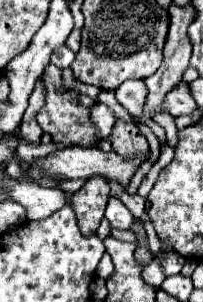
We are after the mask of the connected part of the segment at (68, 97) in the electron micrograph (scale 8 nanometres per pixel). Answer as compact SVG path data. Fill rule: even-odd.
M49 64L47 70L43 72L41 82L45 86L45 106L37 114L37 124L43 128L43 132L51 134L53 140L57 140L61 144L61 148L71 146L71 144L93 146L99 140L99 136L97 136L97 132L95 132L95 128L91 124L89 110L77 106L77 102L75 102L77 92L63 88L63 84L61 84L61 68Z

